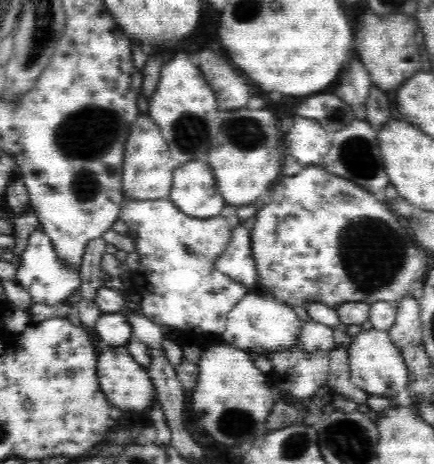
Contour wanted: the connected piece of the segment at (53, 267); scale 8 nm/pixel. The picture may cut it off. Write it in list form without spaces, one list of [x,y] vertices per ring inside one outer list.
[[[37,228],[29,234],[27,248],[24,251],[24,256],[21,258],[21,264],[17,268],[16,280],[28,291],[34,302],[40,303],[40,305],[60,305],[60,307],[63,305],[74,307],[74,304],[70,305],[68,303],[68,299],[81,286],[79,270],[74,270],[74,268],[66,266],[62,260],[58,260],[58,254],[54,250],[54,244],[52,244],[50,236],[46,235],[46,232],[40,228]]]

